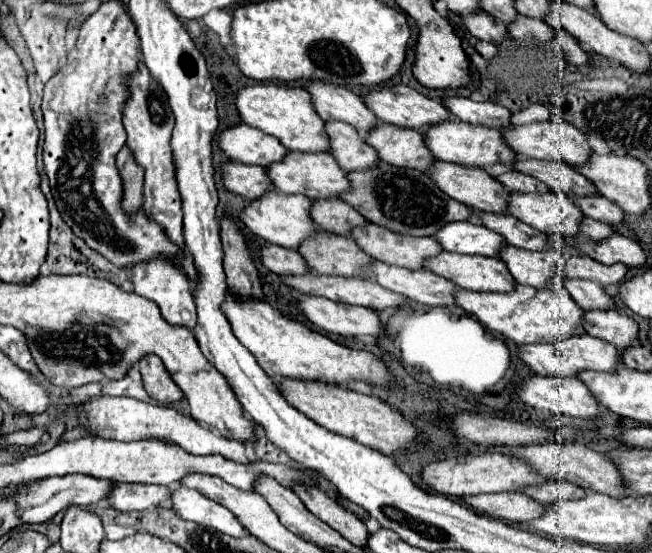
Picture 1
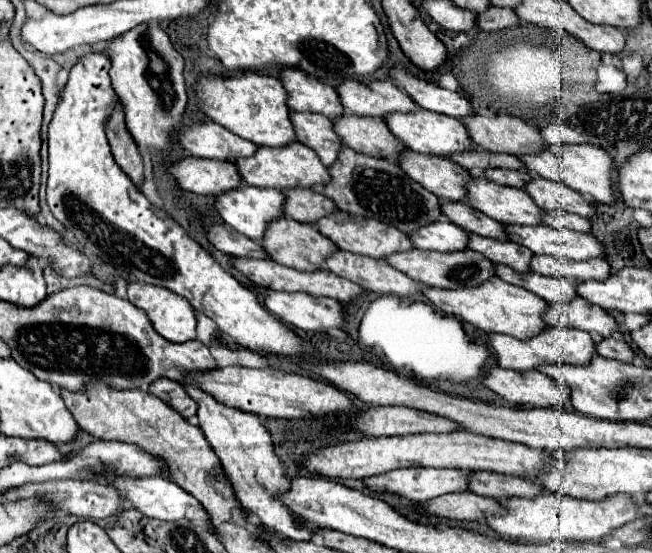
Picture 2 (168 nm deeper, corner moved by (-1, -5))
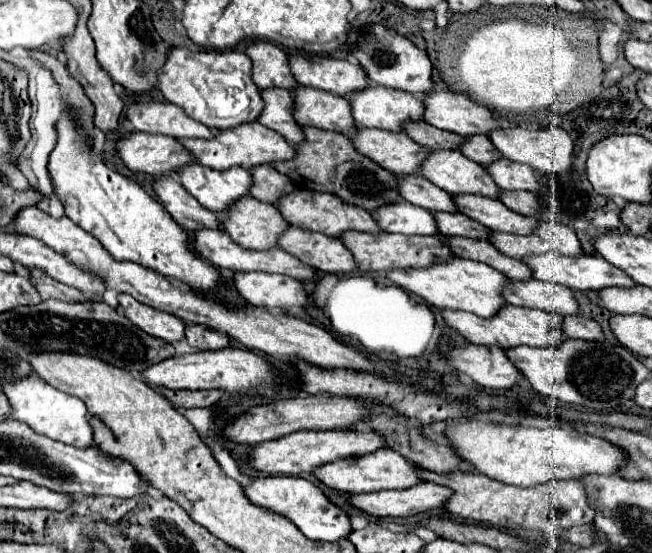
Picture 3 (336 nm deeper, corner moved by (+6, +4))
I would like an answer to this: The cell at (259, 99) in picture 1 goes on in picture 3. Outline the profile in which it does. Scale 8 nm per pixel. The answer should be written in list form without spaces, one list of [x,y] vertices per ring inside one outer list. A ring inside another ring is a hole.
[[[171,48],[167,64],[159,74],[159,90],[169,102],[185,108],[193,120],[217,130],[257,122],[263,110],[261,90],[251,78],[251,60],[245,52],[235,50],[193,52],[189,48]]]

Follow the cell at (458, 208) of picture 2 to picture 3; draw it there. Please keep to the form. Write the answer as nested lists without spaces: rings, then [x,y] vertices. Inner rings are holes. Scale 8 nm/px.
[[[403,176],[399,180],[399,192],[407,202],[427,208],[429,212],[459,212],[453,196],[433,182],[423,180],[423,176]]]

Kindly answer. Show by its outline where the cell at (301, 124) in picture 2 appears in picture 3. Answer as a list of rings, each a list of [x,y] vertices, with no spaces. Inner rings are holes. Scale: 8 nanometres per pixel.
[[[269,88],[261,92],[263,100],[265,100],[265,108],[263,114],[259,116],[259,122],[271,130],[277,130],[283,138],[287,138],[287,142],[291,142],[293,146],[301,144],[305,140],[305,132],[303,126],[295,122],[295,98],[289,90],[283,88]]]

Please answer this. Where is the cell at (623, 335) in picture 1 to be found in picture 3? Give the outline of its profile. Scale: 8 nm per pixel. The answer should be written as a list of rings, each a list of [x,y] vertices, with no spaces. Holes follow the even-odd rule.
[[[543,280],[511,282],[503,290],[503,296],[513,306],[547,310],[559,316],[579,314],[579,302],[575,294],[567,286],[553,284],[553,282],[543,282]]]

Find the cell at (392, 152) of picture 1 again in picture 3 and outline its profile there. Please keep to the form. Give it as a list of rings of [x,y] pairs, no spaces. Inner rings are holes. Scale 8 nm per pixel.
[[[299,86],[295,92],[295,120],[301,126],[333,130],[341,134],[355,132],[355,118],[351,118],[349,100],[325,90]]]

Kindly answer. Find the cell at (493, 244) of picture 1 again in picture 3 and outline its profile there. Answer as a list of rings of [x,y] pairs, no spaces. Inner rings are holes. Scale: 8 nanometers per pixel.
[[[397,202],[393,206],[383,206],[377,212],[373,212],[373,218],[379,222],[379,226],[385,232],[399,232],[399,234],[419,234],[429,236],[437,234],[439,228],[435,228],[435,216],[429,210],[423,210],[409,202]]]

